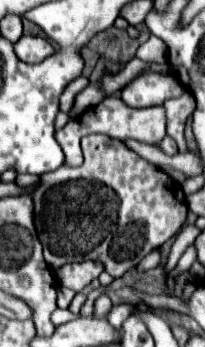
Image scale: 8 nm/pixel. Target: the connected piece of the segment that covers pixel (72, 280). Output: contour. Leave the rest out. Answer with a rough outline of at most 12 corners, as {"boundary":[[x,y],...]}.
{"boundary":[[98,262],[66,264],[60,284],[82,292],[98,274]]}

